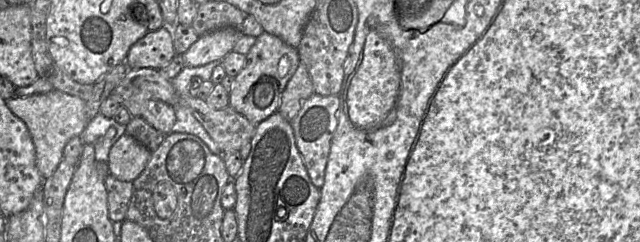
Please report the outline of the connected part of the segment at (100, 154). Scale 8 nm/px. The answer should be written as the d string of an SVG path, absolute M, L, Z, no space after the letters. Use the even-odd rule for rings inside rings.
M98 113L91 119L84 132L81 134L83 144L92 144L95 149L95 159L98 162L106 163L108 161L109 152L114 143L124 134L126 134L126 126L114 121L113 118L108 119ZM109 128L116 129L116 135L113 139L106 139L105 134Z

